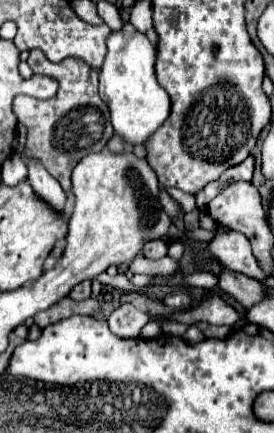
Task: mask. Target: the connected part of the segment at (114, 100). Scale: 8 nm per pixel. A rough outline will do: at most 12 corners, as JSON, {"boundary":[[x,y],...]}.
{"boundary":[[131,23],[107,39],[99,95],[127,145],[171,111],[155,47]]}

